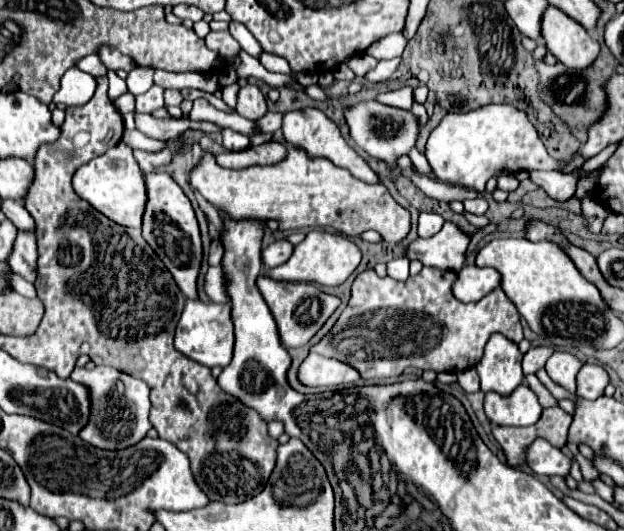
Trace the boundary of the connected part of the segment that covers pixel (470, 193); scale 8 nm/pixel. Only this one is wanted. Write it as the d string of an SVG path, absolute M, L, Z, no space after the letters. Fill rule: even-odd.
M411 169L402 171L403 176L409 178L415 186L423 191L427 196L437 200L450 202L452 200L464 201L466 199L483 198L484 193L465 188L464 186L451 186L443 184L437 180L430 180L424 175L417 174Z

